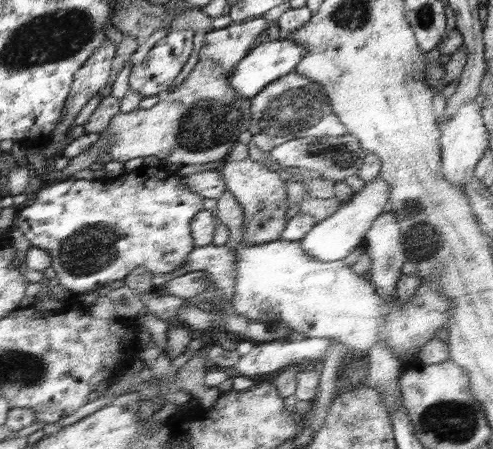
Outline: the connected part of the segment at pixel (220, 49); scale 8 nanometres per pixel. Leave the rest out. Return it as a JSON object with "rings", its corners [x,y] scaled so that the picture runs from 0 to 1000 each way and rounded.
{"rings":[[[517,38],[487,51],[471,47],[465,58],[424,73],[418,96],[404,111],[404,134],[394,156],[365,192],[353,196],[349,205],[323,209],[325,223],[304,243],[280,241],[276,249],[239,249],[225,263],[221,283],[207,294],[207,301],[229,298],[229,312],[221,312],[229,316],[221,334],[229,356],[254,363],[268,352],[316,347],[325,356],[335,356],[339,365],[369,370],[460,354],[467,330],[483,316],[483,312],[467,312],[462,298],[479,307],[487,294],[499,294],[513,263],[509,218],[495,218],[471,200],[471,194],[462,192],[462,167],[509,116],[507,107],[515,102],[515,94],[535,67],[544,67],[544,49],[533,38]]]}

